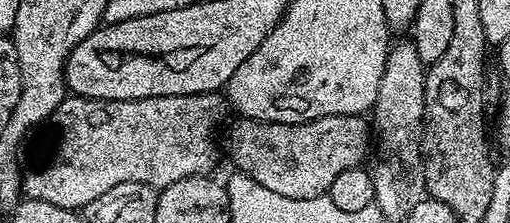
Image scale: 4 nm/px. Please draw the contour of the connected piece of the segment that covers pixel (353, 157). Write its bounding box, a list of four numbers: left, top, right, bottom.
[229,115,371,199]

